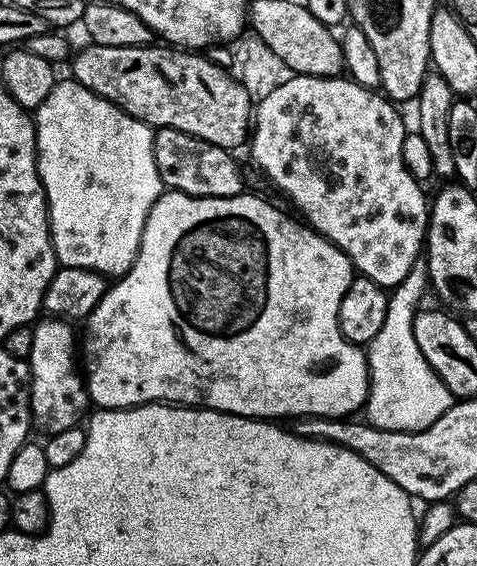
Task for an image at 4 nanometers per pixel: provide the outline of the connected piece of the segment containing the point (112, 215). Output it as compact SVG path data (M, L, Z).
M74 80L57 81L56 87L42 100L42 104L34 111L36 123L36 167L40 173L40 179L44 185L44 195L48 197L48 225L52 231L52 247L56 253L56 261L60 266L70 268L86 268L105 276L123 276L134 264L136 253L140 251L140 237L144 231L144 225L148 219L150 208L162 193L162 183L158 176L158 168L154 164L154 148L152 147L153 127L139 118L131 116L121 110L119 106L109 102L106 98L99 96L92 90L85 90L82 84Z

